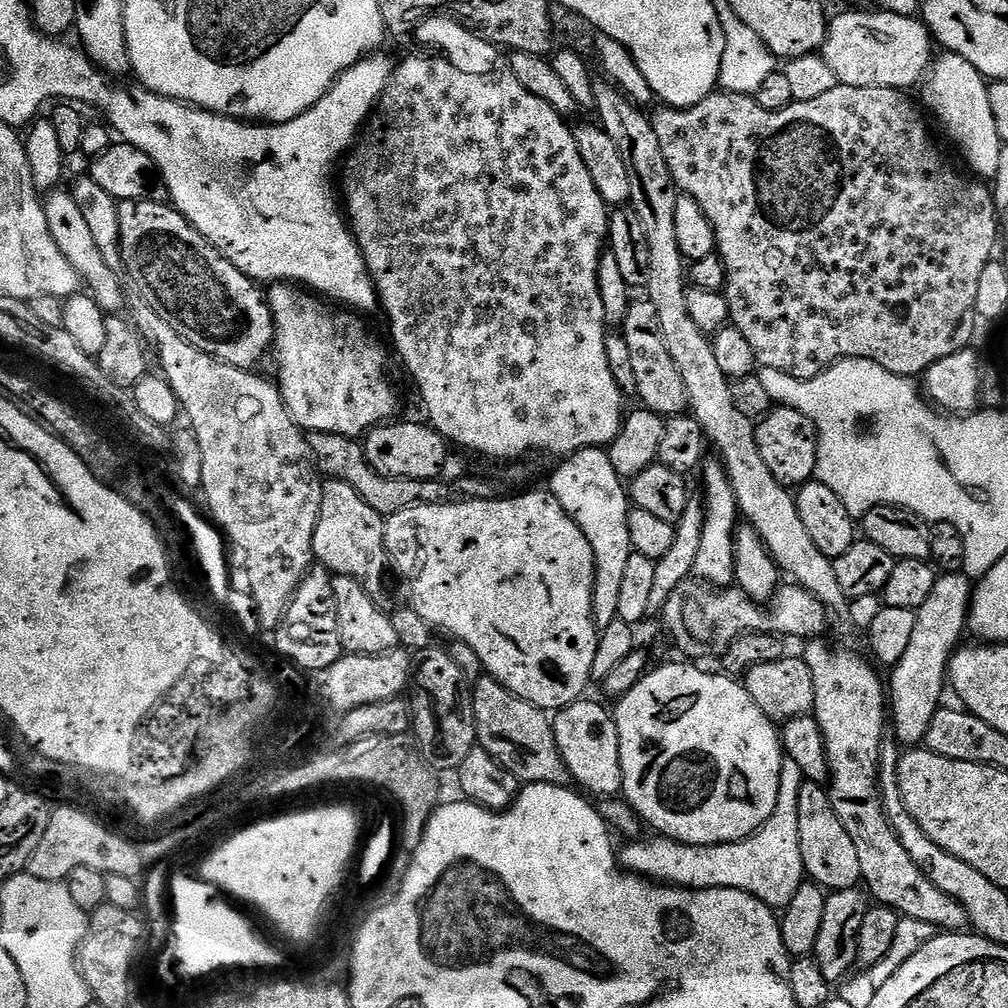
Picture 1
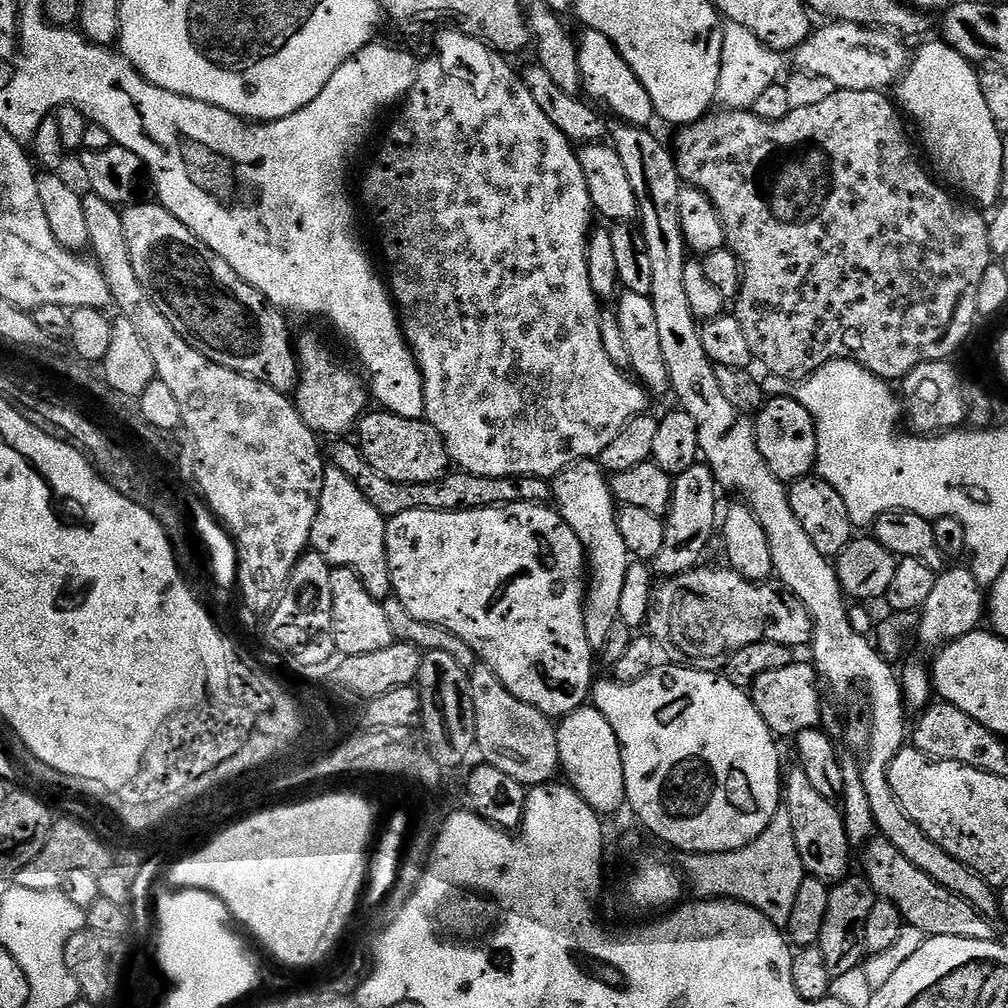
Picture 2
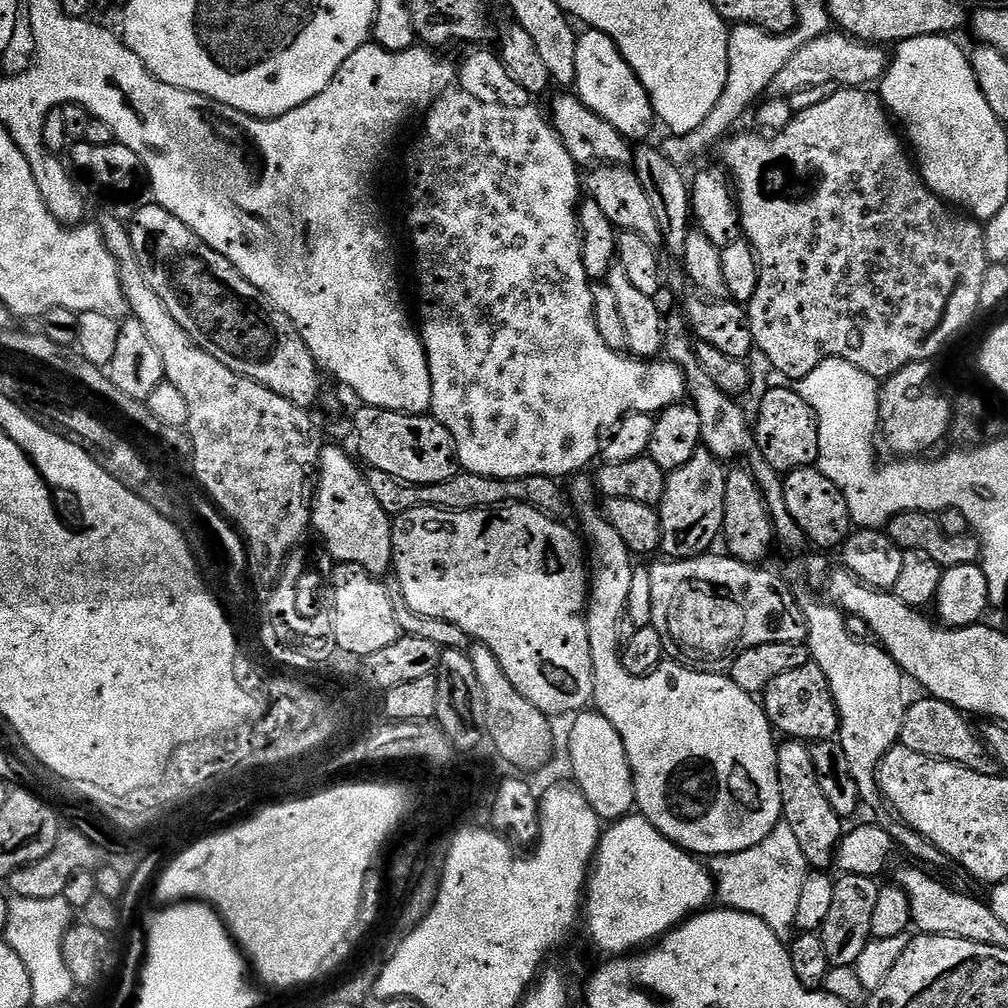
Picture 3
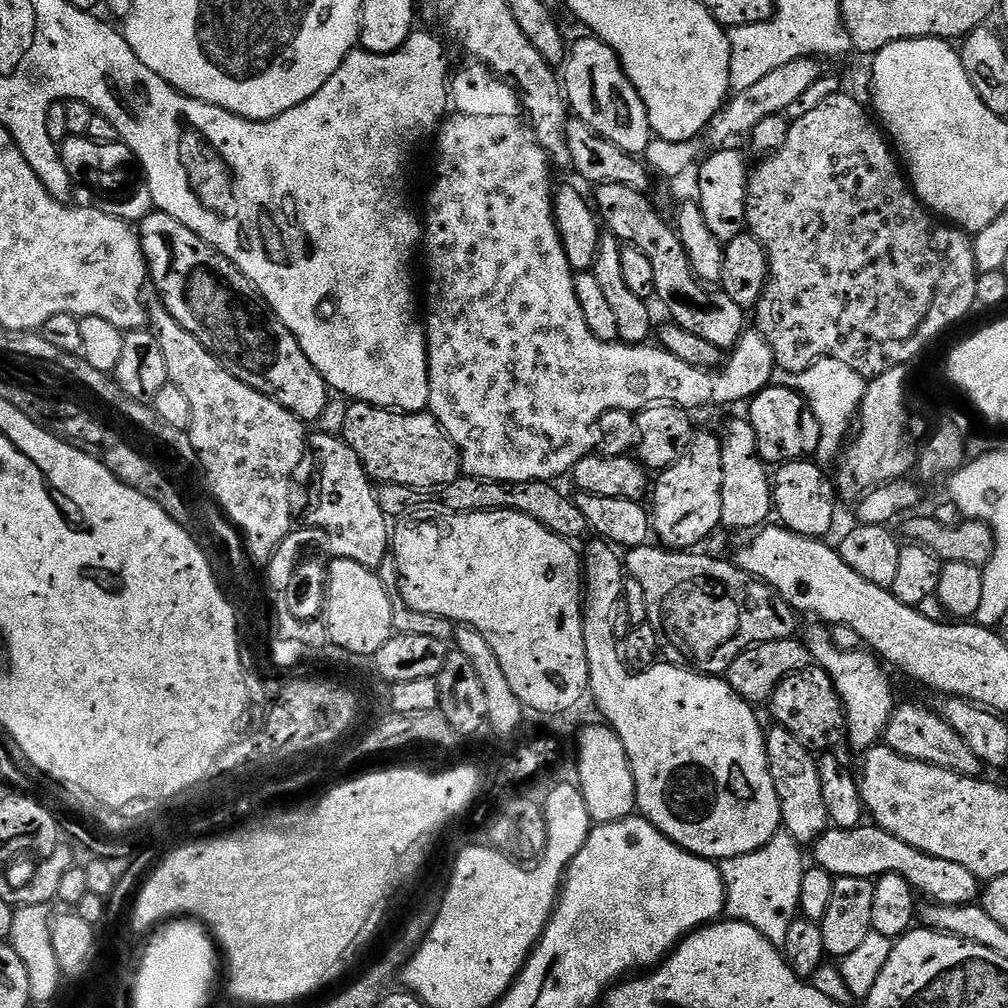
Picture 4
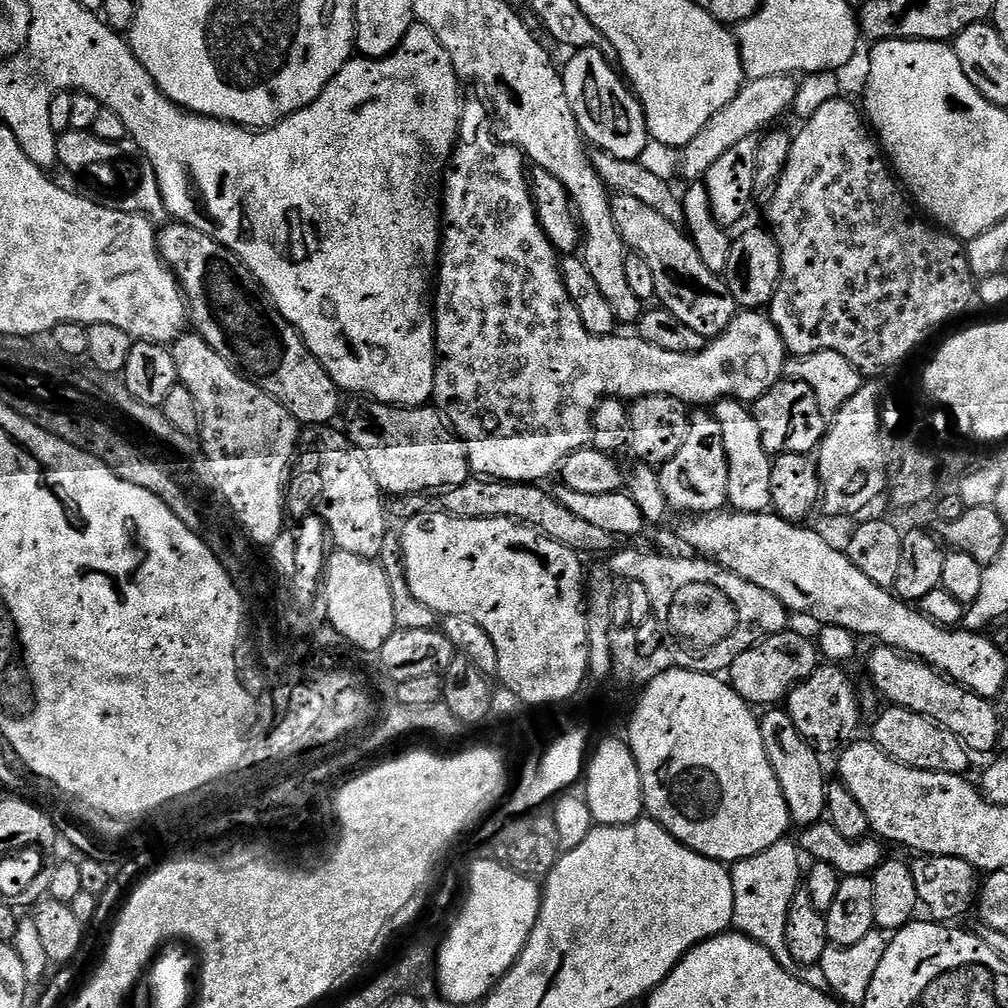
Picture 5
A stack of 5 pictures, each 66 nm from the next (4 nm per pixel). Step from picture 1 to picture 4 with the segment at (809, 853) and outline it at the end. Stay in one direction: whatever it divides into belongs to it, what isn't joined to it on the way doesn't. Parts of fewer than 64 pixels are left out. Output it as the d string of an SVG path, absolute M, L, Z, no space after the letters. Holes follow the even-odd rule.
M779 726L767 729L764 745L770 774L774 778L774 790L778 790L783 831L789 832L802 846L809 846L808 844L814 843L824 831L825 835L830 828L817 757L811 748L802 746L802 742L798 742L798 738L790 734L790 730Z

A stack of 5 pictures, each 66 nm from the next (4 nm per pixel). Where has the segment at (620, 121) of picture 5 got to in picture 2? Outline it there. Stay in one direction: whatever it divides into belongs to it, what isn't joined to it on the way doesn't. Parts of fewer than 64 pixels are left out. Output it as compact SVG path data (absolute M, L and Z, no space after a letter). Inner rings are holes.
M593 28L581 31L581 33L581 36L580 34L578 36L579 48L577 52L583 91L587 94L589 92L593 96L591 99L597 105L605 104L623 123L651 125L654 113L650 94L646 90L646 86L642 86L642 82L638 82L634 70L630 70L630 66L614 46L614 42L610 42L610 38L606 38L606 34Z

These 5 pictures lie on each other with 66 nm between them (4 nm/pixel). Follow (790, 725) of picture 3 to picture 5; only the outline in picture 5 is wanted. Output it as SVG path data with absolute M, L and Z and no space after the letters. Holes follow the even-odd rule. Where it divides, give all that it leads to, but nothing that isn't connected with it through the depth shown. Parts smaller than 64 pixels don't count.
M831 662L821 663L810 678L794 686L786 697L786 710L790 718L794 718L798 734L821 754L839 753L860 728L860 696L856 693L855 682L844 671Z

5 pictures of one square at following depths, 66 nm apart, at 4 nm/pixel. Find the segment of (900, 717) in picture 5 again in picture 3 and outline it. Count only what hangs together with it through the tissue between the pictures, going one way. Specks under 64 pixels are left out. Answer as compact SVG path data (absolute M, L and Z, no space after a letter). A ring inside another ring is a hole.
M925 695L924 700L912 700L906 710L906 718L902 722L900 742L906 750L915 750L918 754L926 754L930 758L949 760L961 764L964 768L974 770L978 774L1001 775L1000 764L984 745L981 733L968 725L969 717L946 702Z

